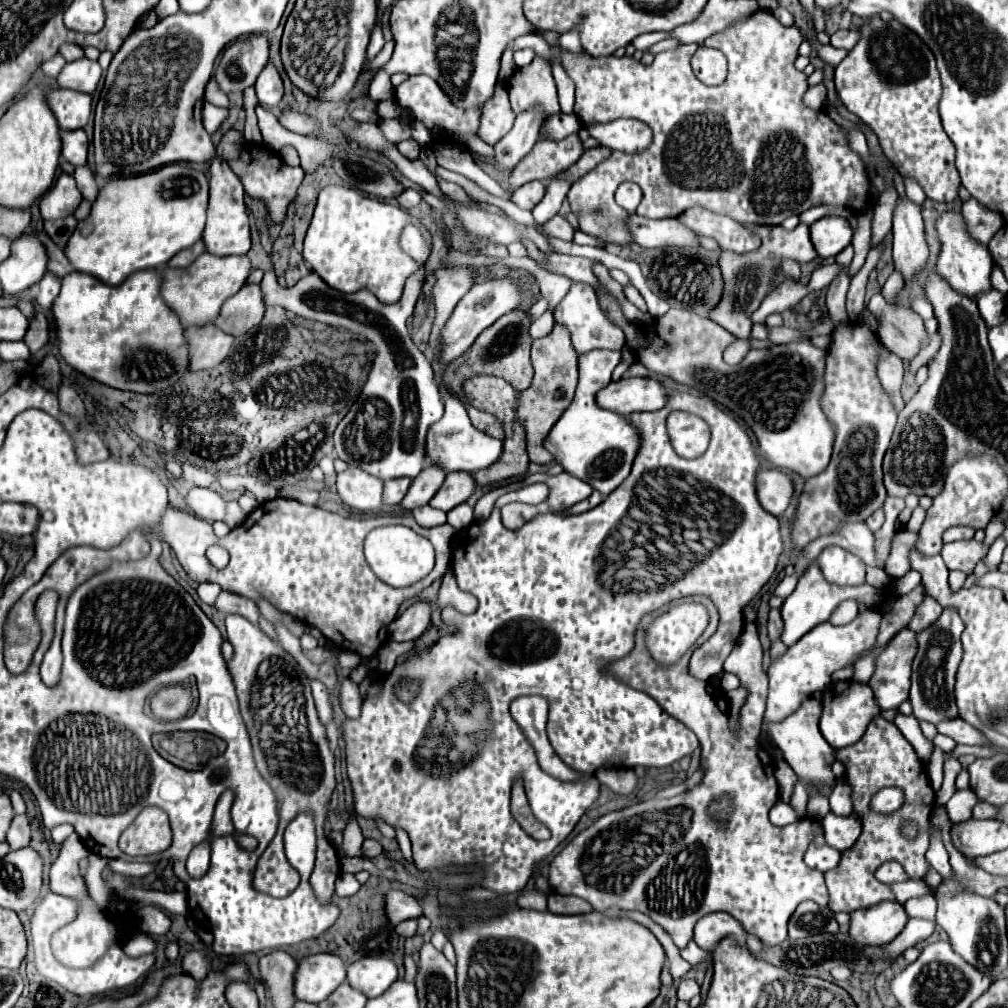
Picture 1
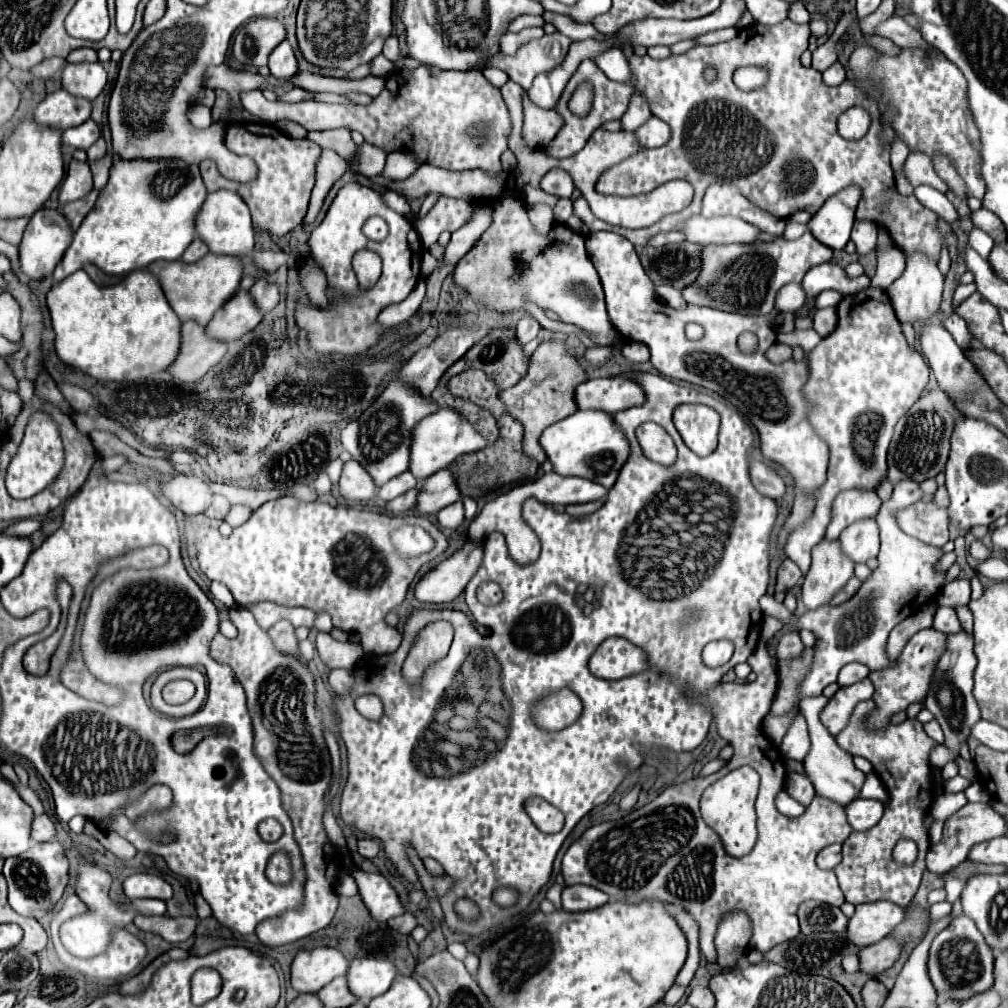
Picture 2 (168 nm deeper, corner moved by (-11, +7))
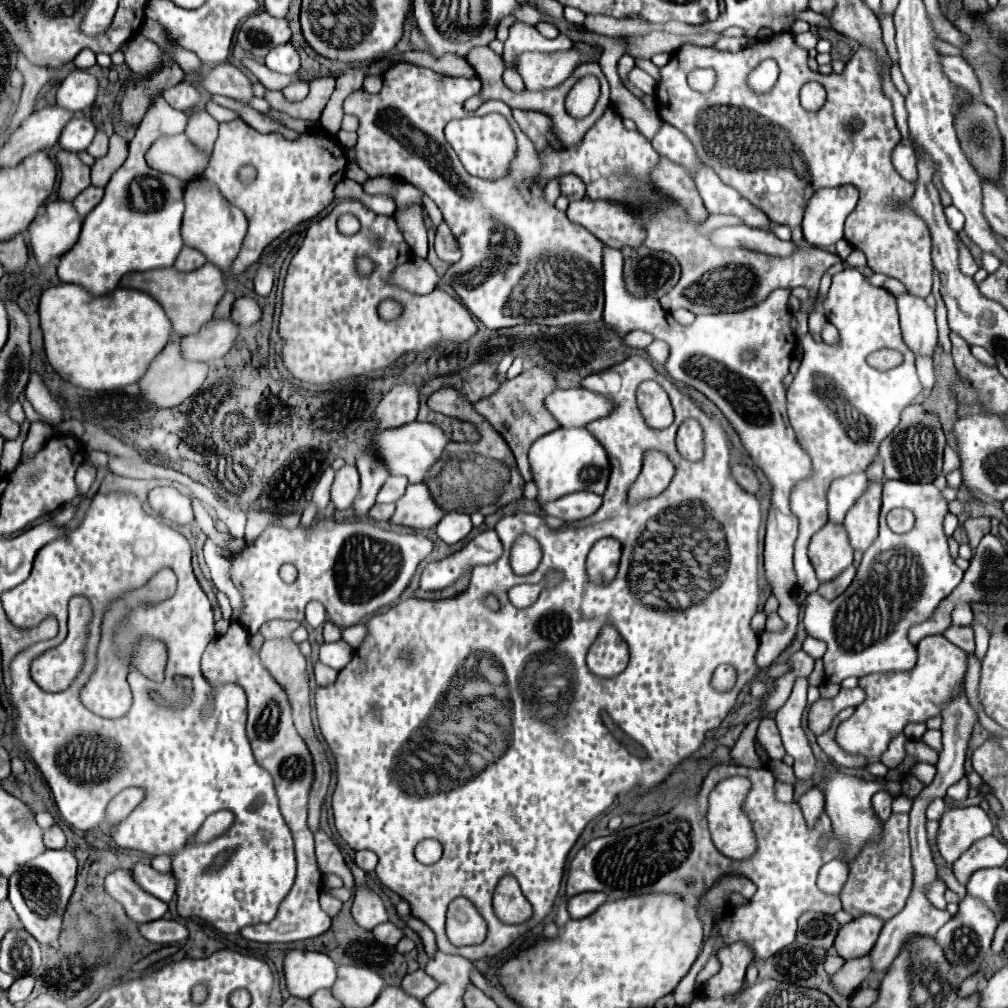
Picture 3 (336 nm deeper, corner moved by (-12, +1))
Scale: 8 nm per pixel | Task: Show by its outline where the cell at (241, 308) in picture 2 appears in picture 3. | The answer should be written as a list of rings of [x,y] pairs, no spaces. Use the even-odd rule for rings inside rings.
[[[230,317],[212,319],[208,321],[200,333],[178,337],[180,345],[184,347],[184,357],[192,361],[212,361],[226,355],[236,337],[240,333],[240,325],[234,323]]]

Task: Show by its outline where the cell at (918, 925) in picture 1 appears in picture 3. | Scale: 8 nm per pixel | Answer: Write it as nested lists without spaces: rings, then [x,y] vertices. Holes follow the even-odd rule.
[[[864,955],[858,959],[846,961],[844,967],[836,975],[832,975],[832,983],[844,995],[852,995],[852,991],[856,991],[870,973],[872,973],[872,959],[870,955]]]

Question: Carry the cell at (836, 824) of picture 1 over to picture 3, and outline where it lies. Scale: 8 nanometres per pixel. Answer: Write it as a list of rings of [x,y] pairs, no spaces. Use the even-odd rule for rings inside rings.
[[[880,791],[880,793],[876,793],[876,795],[872,797],[872,809],[874,809],[874,813],[878,815],[878,819],[880,819],[882,823],[892,815],[890,803],[892,803],[892,797],[890,797],[888,793],[884,793],[884,791]]]

